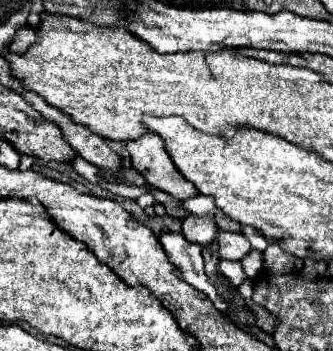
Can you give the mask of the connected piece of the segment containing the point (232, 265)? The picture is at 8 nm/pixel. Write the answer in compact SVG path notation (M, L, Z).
M220 261L220 271L222 275L226 275L234 287L238 287L244 279L246 279L246 273L242 269L242 263L240 261Z

